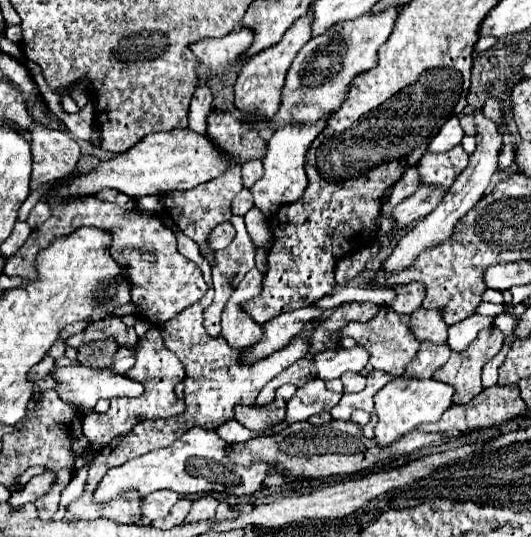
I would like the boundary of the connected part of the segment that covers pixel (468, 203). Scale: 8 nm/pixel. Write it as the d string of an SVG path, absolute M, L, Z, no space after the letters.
M477 109L473 113L473 117L475 117L475 129L477 129L477 133L475 133L477 149L475 149L475 153L469 155L469 165L457 175L457 179L453 181L449 193L441 199L441 203L425 219L417 221L415 227L411 227L407 233L401 235L401 239L397 241L393 253L381 263L381 267L379 267L381 273L385 273L385 275L401 273L401 271L409 269L423 251L439 247L443 241L447 241L453 235L453 229L455 229L457 221L461 217L465 217L465 213L483 197L483 191L487 189L493 173L499 169L497 159L499 159L499 151L503 147L503 133L501 133L501 125L487 119L481 109Z

